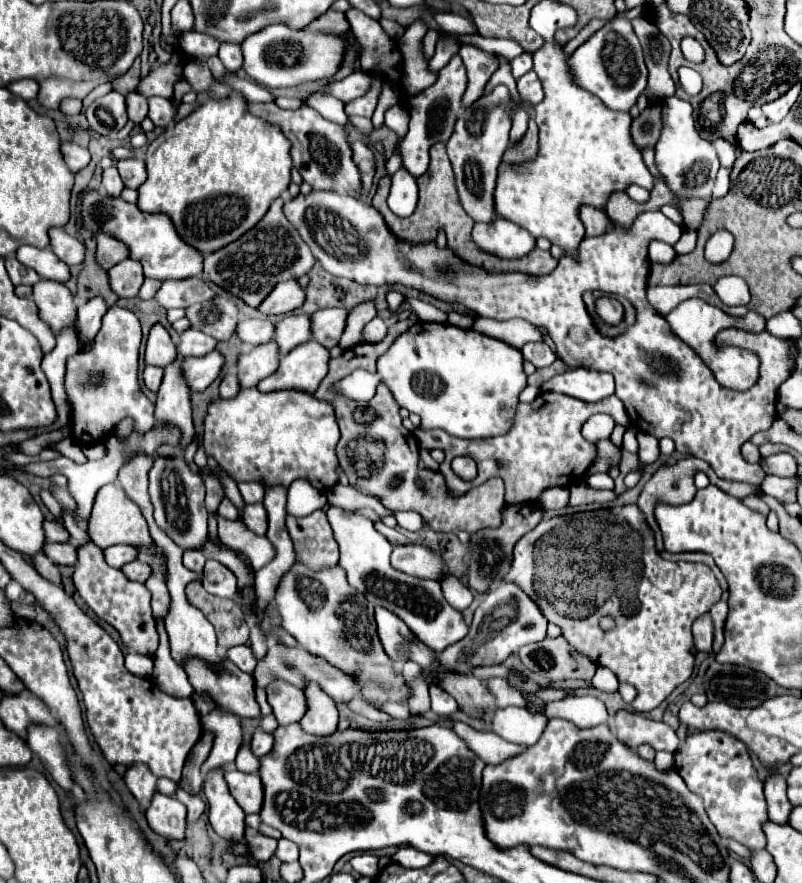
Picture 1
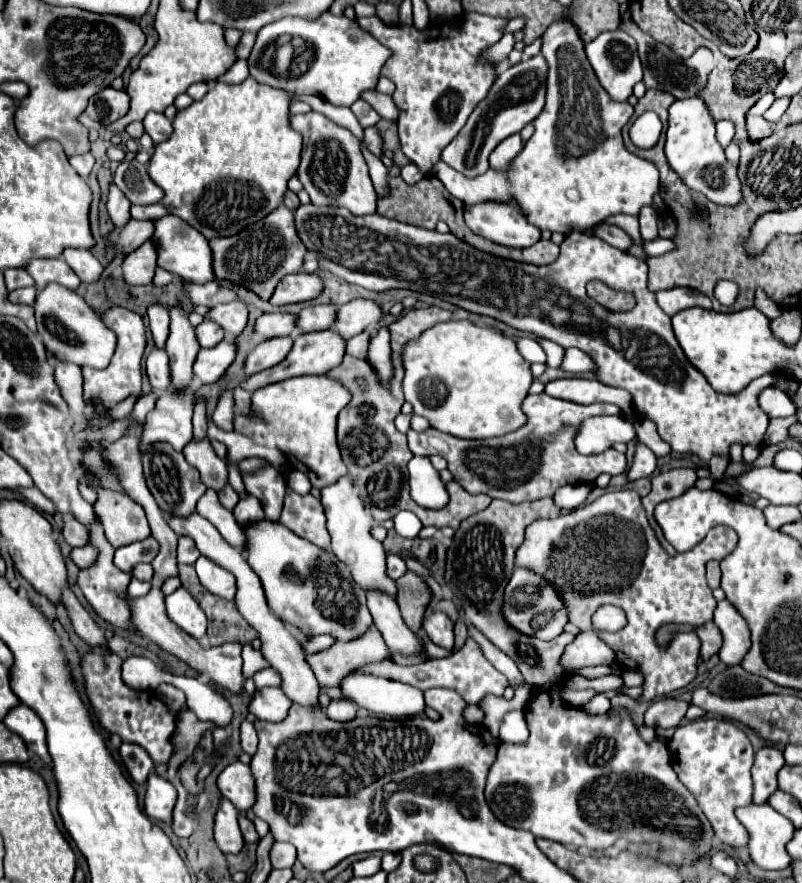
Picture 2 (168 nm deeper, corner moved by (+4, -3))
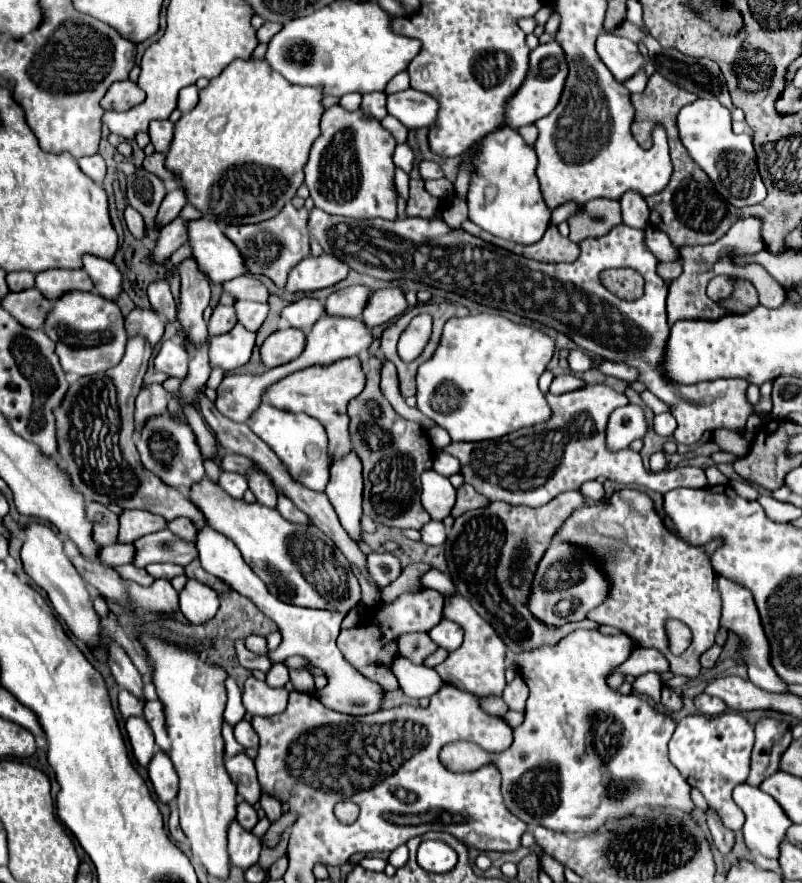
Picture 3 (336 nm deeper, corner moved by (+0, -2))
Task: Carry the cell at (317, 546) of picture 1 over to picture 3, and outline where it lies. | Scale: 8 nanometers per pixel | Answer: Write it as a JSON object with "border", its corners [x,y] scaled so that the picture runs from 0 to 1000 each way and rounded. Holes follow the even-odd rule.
{"border":[[[349,562],[347,564],[347,580],[354,584],[354,587],[359,587],[359,589],[364,589],[364,591],[372,591],[372,593],[387,593],[384,591],[384,584],[382,582],[377,582],[374,580],[374,575],[369,575],[367,571],[364,571],[364,566],[359,566],[357,562]]]}

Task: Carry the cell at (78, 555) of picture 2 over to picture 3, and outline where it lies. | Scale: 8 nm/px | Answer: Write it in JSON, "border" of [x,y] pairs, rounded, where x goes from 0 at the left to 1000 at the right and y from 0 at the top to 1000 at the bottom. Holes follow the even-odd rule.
{"border":[[[137,616],[137,618],[127,618],[122,625],[122,634],[127,639],[135,641],[152,641],[152,639],[162,639],[167,630],[167,621],[165,616]]]}

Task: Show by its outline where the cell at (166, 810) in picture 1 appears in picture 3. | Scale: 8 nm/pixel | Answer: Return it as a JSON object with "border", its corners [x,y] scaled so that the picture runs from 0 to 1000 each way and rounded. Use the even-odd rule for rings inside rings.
{"border":[[[195,852],[190,865],[185,865],[185,879],[197,906],[212,911],[212,906],[217,906],[222,897],[222,879],[214,870],[212,856],[204,852]]]}

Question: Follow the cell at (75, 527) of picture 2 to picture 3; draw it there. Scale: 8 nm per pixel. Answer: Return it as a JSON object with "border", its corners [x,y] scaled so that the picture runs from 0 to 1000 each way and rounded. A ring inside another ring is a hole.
{"border":[[[112,569],[110,571],[110,589],[115,589],[115,609],[120,616],[132,618],[145,614],[145,598],[147,598],[147,584],[137,580],[130,571]]]}

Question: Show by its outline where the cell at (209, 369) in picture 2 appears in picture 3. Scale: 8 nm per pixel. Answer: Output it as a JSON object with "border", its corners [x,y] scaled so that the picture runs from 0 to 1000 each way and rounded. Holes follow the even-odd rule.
{"border":[[[294,367],[287,376],[262,383],[259,403],[262,417],[277,417],[279,421],[294,419],[312,408],[317,394],[317,376],[309,376],[302,367]]]}

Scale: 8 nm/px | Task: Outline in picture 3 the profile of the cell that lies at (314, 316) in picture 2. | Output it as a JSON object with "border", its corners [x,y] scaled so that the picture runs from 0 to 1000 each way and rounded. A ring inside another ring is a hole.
{"border":[[[436,324],[429,328],[421,328],[409,335],[404,344],[404,353],[409,358],[439,358],[446,360],[456,340],[461,335],[461,328],[456,324]]]}

